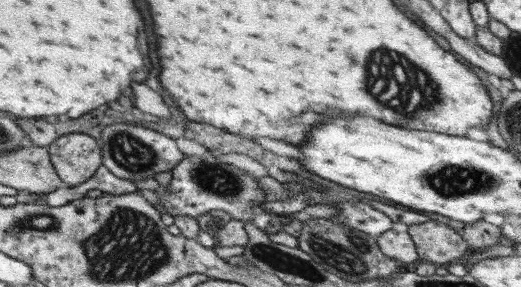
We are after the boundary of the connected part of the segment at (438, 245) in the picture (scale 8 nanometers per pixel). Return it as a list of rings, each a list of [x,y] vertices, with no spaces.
[[[426,221],[408,226],[417,258],[438,265],[465,258],[471,251],[463,238],[453,228],[436,221]]]

